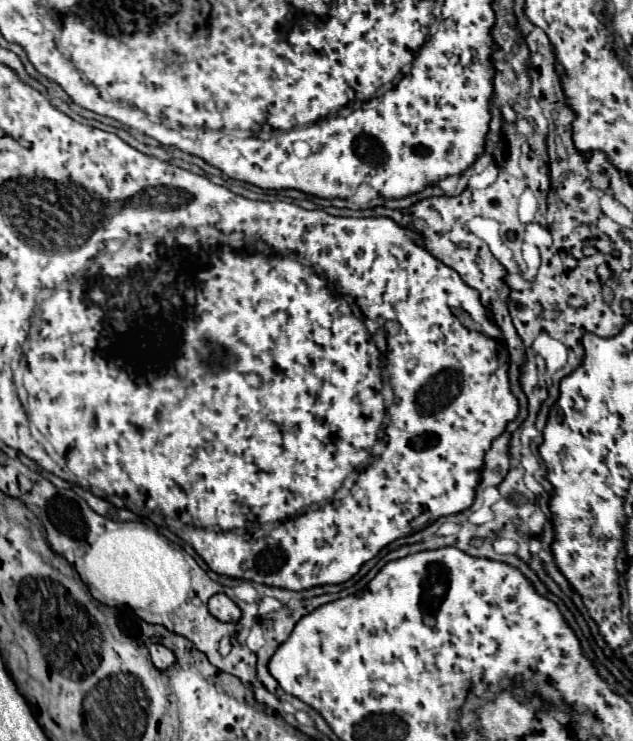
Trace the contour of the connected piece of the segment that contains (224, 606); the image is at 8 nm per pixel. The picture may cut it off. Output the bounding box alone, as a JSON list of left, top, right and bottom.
[209,594,241,622]

